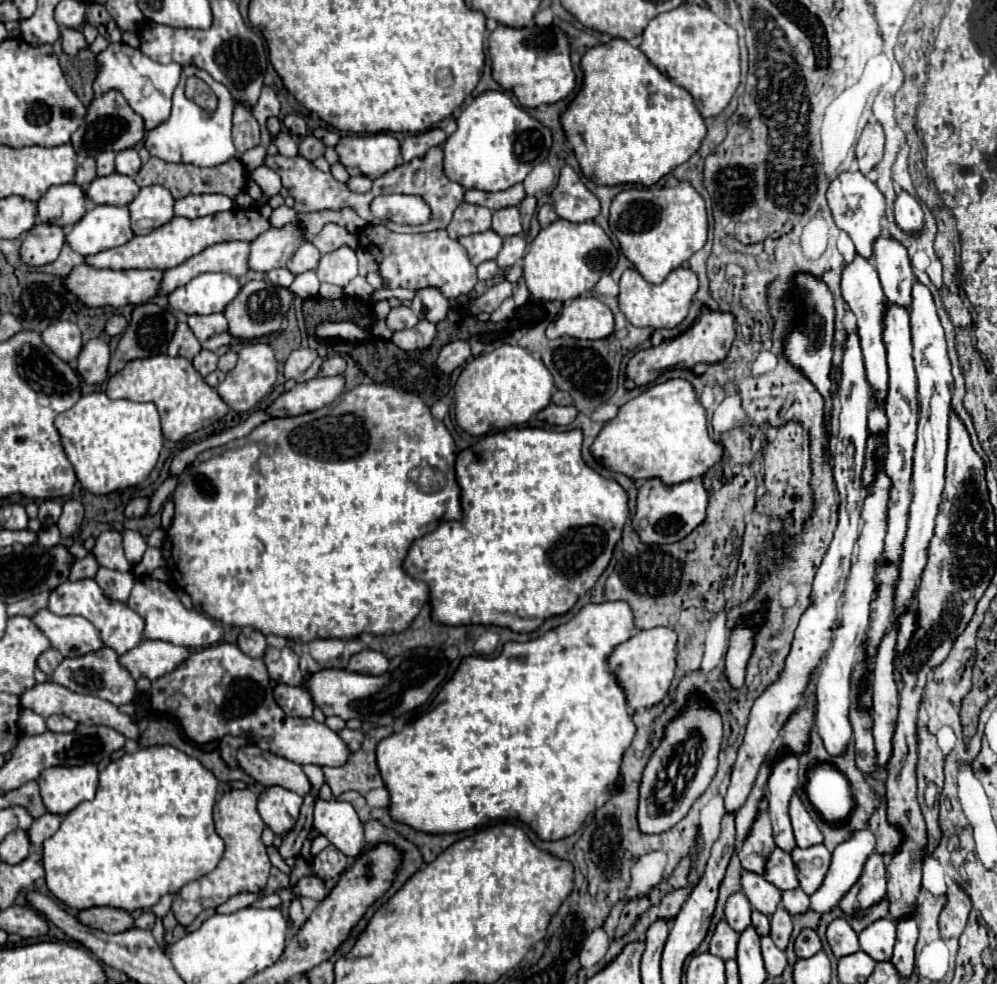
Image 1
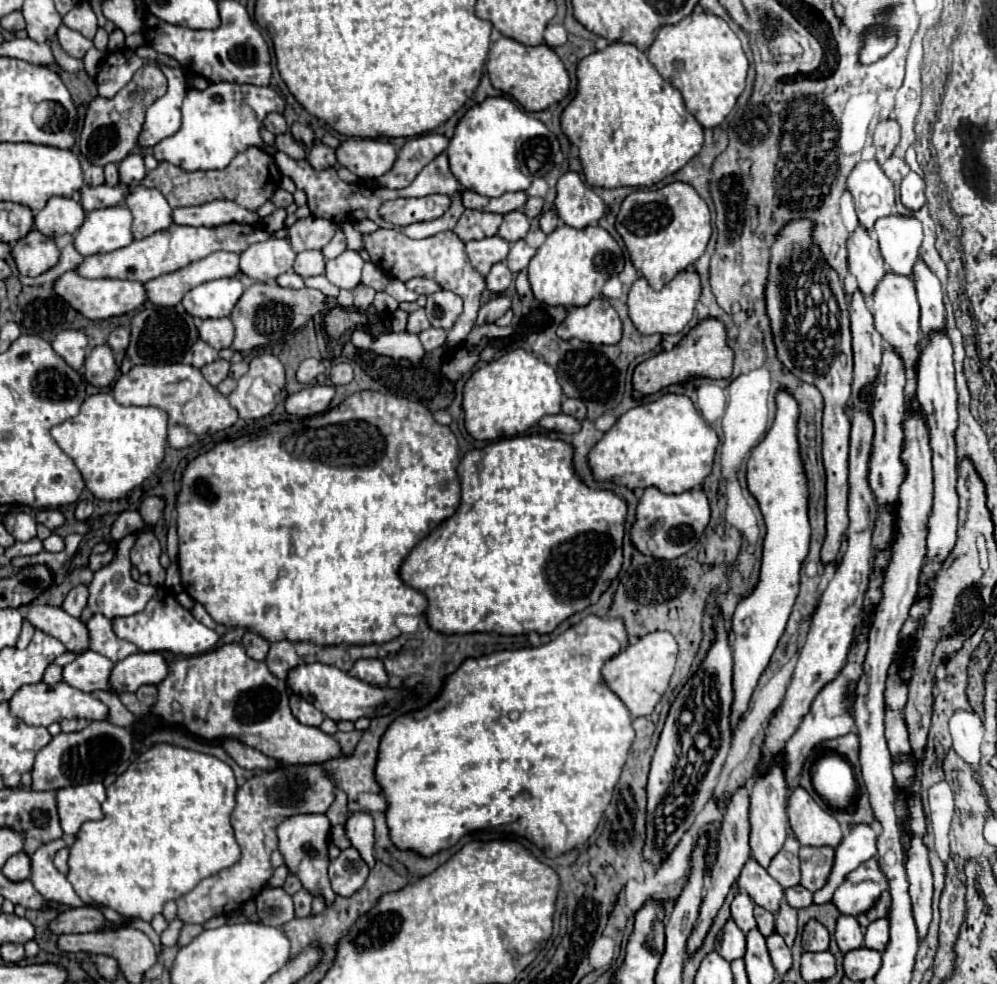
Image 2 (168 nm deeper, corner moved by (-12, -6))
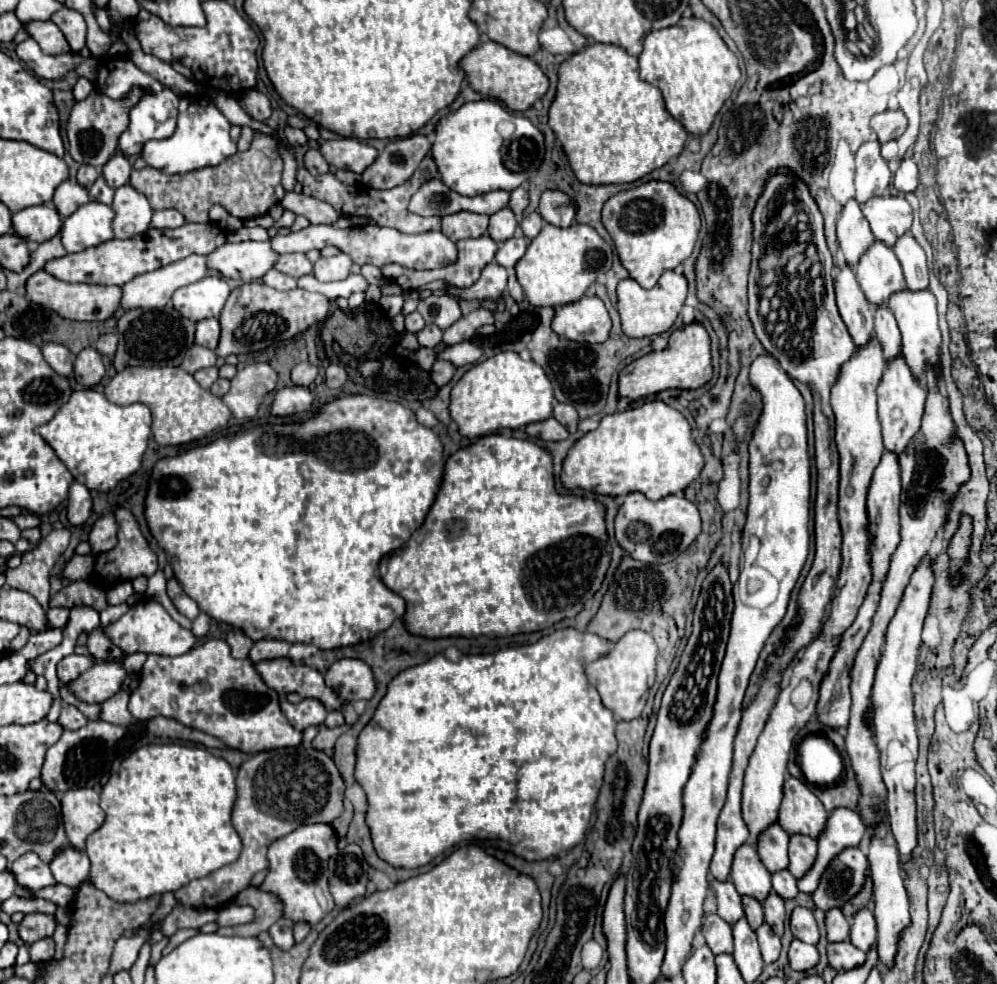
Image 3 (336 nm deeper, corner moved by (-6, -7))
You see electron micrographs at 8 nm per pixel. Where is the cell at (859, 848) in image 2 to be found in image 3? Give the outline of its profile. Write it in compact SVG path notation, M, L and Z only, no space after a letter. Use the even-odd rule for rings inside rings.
M844 807L832 811L826 829L818 839L818 859L812 871L808 871L808 875L804 875L804 879L798 881L798 889L802 893L812 895L832 859L848 847L858 847L864 835L866 835L866 825L858 813Z

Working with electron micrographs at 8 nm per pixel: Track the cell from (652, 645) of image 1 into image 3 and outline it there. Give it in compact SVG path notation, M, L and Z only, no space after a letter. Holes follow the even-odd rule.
M634 629L628 631L608 655L586 665L586 677L590 675L588 681L598 689L602 703L614 713L614 717L630 721L642 715L648 691L652 689L656 679L656 655L658 655L658 645L654 637L646 631Z

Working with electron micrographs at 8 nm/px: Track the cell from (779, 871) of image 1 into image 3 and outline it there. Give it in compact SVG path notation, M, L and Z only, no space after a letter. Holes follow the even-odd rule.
M776 823L764 831L758 843L758 855L770 873L788 869L788 835Z

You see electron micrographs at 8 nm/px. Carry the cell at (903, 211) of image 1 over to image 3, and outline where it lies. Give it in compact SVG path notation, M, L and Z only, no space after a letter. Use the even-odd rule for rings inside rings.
M906 159L900 163L894 175L894 187L900 193L914 193L918 189L918 167L912 159Z

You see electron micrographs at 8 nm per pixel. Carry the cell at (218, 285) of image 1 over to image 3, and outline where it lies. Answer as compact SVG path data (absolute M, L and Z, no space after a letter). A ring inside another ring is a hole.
M204 277L176 291L172 303L174 309L180 311L180 315L198 323L208 317L218 317L228 295L230 285L222 277Z

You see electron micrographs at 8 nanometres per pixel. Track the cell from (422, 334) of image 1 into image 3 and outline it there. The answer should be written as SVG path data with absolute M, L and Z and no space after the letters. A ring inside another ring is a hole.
M426 325L420 333L416 333L418 343L424 347L434 347L438 343L442 343L442 329L436 325Z

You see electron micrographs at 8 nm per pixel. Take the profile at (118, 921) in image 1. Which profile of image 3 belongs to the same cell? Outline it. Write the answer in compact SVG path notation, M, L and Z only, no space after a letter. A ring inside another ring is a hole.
M30 913L20 923L18 933L20 933L20 937L26 943L34 943L38 939L52 937L56 927L58 927L58 921L56 921L54 915L48 915L48 913Z

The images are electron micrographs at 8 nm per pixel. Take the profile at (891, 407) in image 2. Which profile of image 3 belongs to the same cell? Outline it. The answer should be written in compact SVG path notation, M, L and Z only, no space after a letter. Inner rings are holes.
M878 307L874 313L874 335L882 347L886 363L900 355L900 329L888 307Z

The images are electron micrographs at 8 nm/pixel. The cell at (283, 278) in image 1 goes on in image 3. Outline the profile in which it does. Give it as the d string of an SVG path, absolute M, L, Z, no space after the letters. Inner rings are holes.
M276 269L268 271L268 275L264 275L264 279L262 279L262 281L264 281L268 287L274 287L274 289L278 289L278 291L296 289L296 279L294 279L294 277L290 277L290 275L284 275L284 273L276 271Z

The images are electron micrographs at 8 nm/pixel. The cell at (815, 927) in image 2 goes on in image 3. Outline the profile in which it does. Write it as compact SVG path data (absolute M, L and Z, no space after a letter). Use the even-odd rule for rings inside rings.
M796 907L790 919L790 929L794 939L800 939L804 943L816 945L820 939L820 931L816 925L816 919L812 915L812 911L808 911L806 907Z

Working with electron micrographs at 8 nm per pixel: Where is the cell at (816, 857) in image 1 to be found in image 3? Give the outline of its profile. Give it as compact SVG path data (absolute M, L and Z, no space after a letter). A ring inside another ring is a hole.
M792 835L790 837L790 865L788 871L796 877L802 879L814 865L816 861L816 851L818 851L818 841L806 835Z

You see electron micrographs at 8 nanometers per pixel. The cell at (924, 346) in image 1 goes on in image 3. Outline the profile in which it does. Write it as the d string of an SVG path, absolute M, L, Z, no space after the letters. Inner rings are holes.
M910 233L902 235L894 247L894 253L904 269L908 289L910 291L926 291L928 289L926 255L924 255L922 247L916 243L916 239Z

